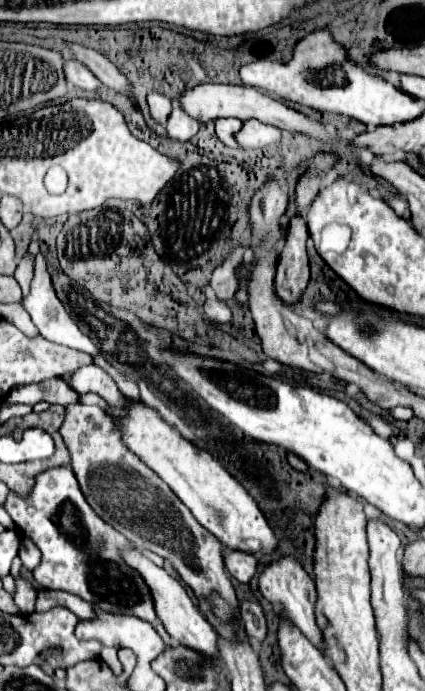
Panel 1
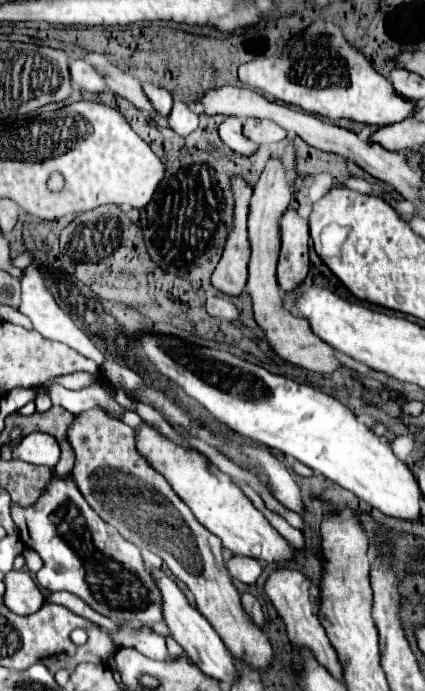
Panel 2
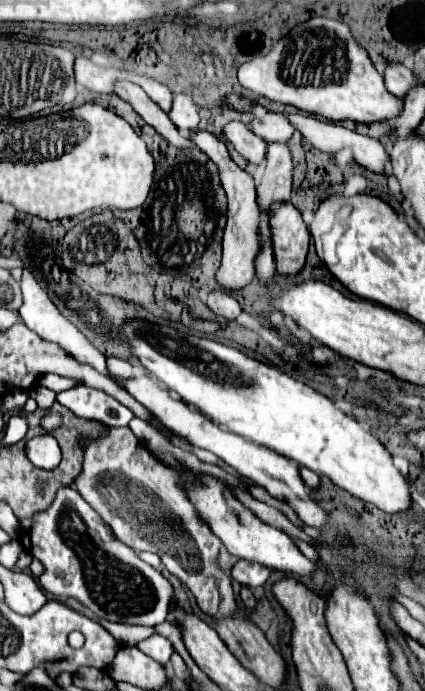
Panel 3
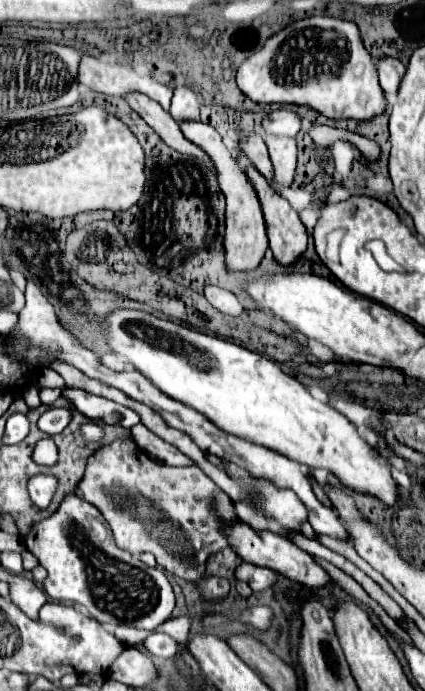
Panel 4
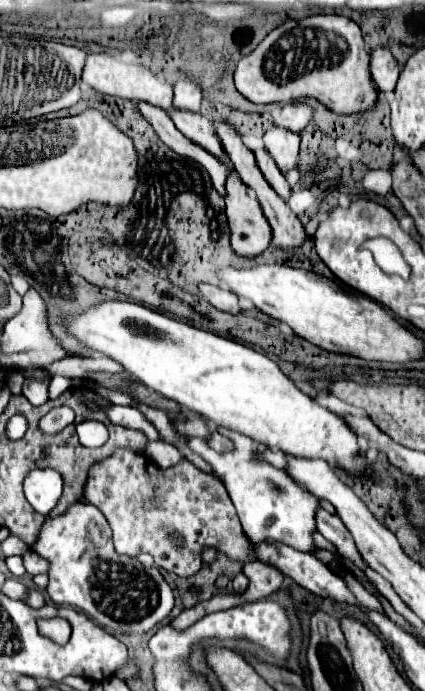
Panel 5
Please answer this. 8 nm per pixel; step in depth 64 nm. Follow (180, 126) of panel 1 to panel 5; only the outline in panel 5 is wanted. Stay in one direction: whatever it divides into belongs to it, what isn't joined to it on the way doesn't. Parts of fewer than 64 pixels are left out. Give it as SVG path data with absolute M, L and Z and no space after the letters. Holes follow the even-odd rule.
M180 80L174 84L174 108L198 112L202 102L202 90L192 80Z

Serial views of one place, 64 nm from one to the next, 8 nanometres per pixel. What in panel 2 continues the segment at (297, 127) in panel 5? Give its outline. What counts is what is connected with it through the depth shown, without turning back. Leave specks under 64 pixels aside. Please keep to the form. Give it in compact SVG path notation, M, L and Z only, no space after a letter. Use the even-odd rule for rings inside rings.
M248 118L244 122L244 134L260 146L280 142L288 136L288 132L284 132L284 128L278 128L278 124L272 124L272 120L260 120L260 118Z

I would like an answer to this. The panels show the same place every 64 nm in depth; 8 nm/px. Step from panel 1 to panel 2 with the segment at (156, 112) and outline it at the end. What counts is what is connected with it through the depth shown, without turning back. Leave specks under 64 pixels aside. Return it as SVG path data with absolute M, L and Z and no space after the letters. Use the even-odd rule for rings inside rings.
M150 82L144 84L144 92L146 92L148 100L152 102L152 106L158 110L158 114L168 116L168 112L172 110L172 94L160 86L150 84Z

